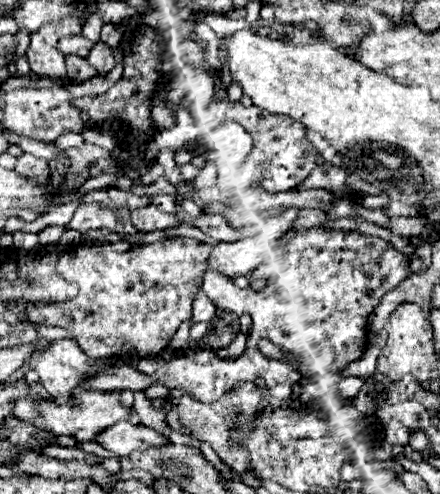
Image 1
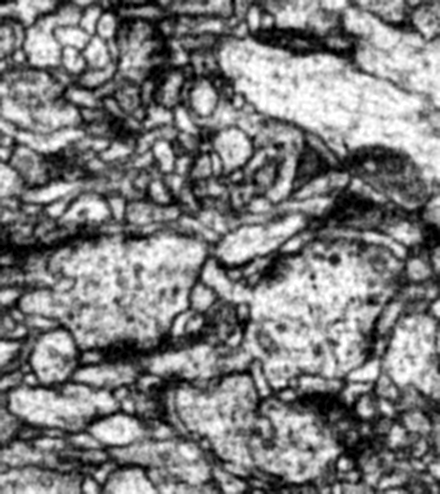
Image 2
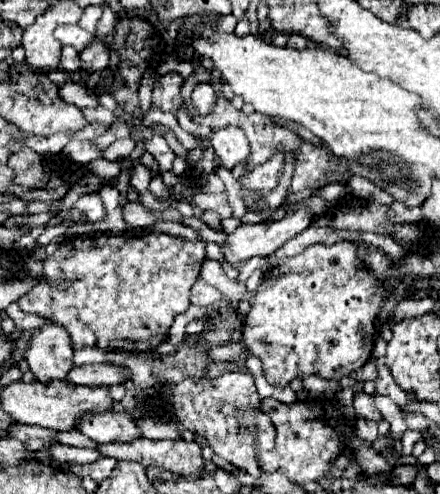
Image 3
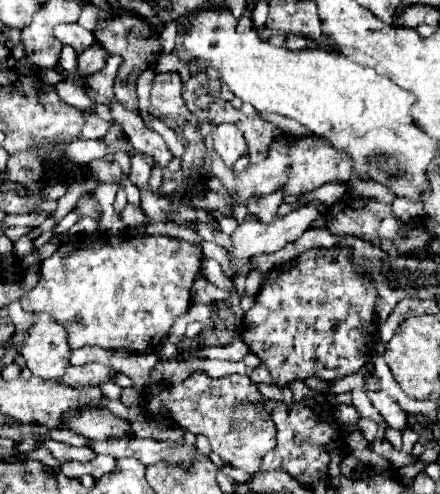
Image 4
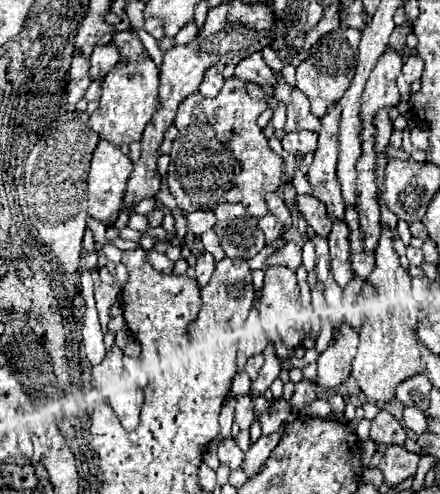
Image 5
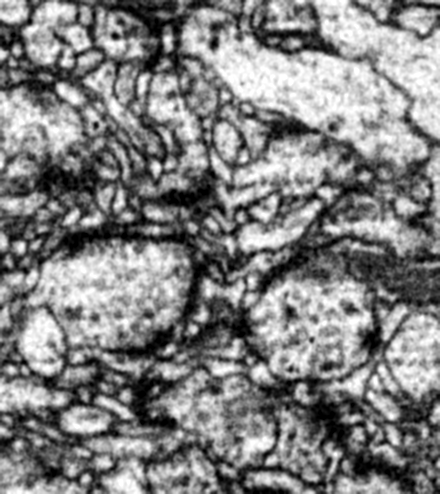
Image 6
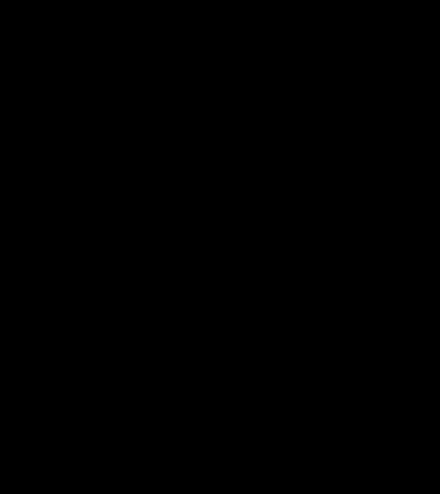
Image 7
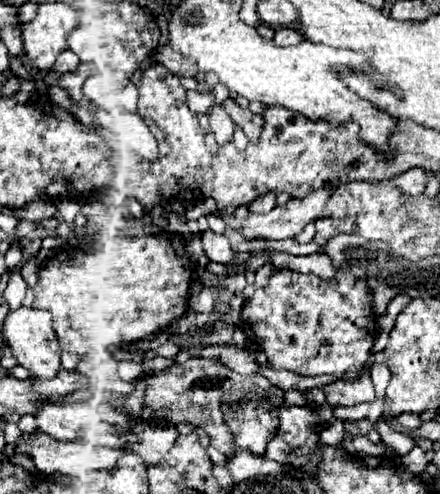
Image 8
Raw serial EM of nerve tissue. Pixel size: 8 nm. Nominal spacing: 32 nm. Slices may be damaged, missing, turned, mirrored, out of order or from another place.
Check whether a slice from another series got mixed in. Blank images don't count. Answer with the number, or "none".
5

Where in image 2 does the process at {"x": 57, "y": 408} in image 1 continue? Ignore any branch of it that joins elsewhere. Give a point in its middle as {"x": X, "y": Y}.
{"x": 71, "y": 406}

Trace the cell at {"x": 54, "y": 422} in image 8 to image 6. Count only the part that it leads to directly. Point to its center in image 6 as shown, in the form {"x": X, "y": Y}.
{"x": 82, "y": 420}

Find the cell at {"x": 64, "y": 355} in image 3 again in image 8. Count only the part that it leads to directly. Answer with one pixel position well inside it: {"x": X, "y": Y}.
{"x": 30, "y": 337}

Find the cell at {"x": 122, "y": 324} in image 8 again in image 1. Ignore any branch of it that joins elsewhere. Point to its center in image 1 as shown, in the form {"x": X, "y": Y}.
{"x": 132, "y": 298}

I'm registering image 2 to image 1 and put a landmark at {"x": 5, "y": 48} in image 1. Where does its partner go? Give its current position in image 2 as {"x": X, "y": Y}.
{"x": 2, "y": 41}

